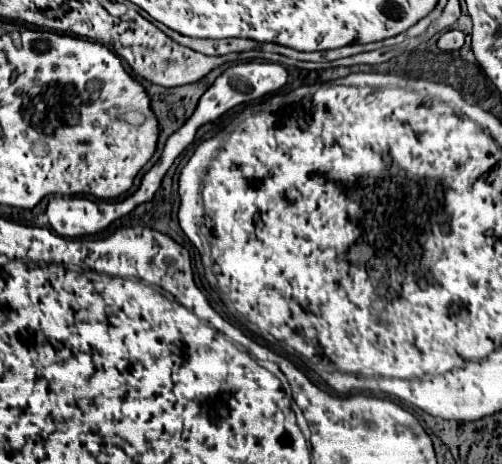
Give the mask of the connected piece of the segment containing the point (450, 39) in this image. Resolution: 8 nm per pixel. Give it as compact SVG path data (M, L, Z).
M447 30L447 32L443 32L439 36L437 46L441 50L459 50L463 46L463 40L465 40L463 32L459 32L459 30Z

